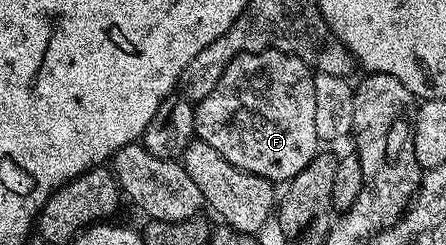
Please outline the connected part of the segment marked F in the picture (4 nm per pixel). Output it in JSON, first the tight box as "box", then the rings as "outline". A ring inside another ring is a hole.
{"box":[194,48,320,182],"outline":[[[265,48],[262,52],[241,52],[227,64],[212,94],[197,101],[194,134],[197,139],[212,146],[216,154],[232,162],[232,166],[271,182],[289,182],[320,151],[320,141],[316,134],[314,72],[300,58],[287,52],[278,52],[274,48]]]}

